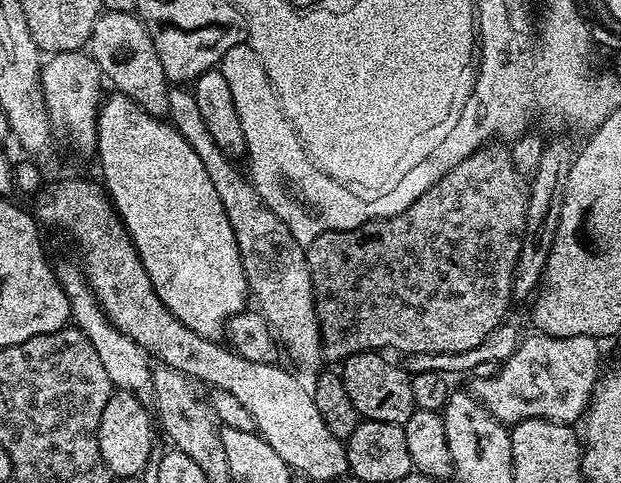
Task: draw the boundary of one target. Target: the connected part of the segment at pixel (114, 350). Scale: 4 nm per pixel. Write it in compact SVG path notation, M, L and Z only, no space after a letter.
M68 261L57 262L55 273L69 301L73 324L82 333L88 335L89 342L95 348L96 355L99 356L100 363L103 364L104 371L107 372L108 379L112 381L114 387L121 392L131 393L143 401L151 400L154 388L151 381L153 368L149 354L108 320L90 285L86 282L85 274L75 262L74 264Z

